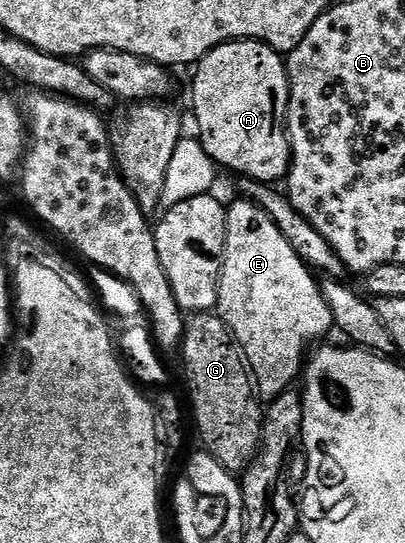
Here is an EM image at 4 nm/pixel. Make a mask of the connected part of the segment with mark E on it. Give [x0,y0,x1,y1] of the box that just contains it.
[217,199,333,399]

